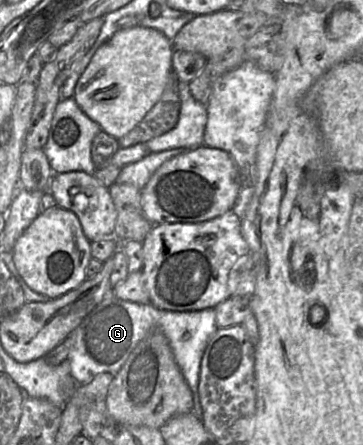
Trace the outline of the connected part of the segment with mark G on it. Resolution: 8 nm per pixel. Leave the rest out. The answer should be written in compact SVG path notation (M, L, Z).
M113 294L107 295L101 303L95 306L83 318L81 323L68 336L72 340L72 347L67 358L71 376L78 385L88 384L96 375L104 372L112 373L115 377L134 348L155 329L160 330L166 336L176 363L191 389L193 395L193 413L202 420L202 408L198 394L200 366L210 337L218 329L215 308L207 308L199 311L160 310L151 304L125 301L115 297Z

